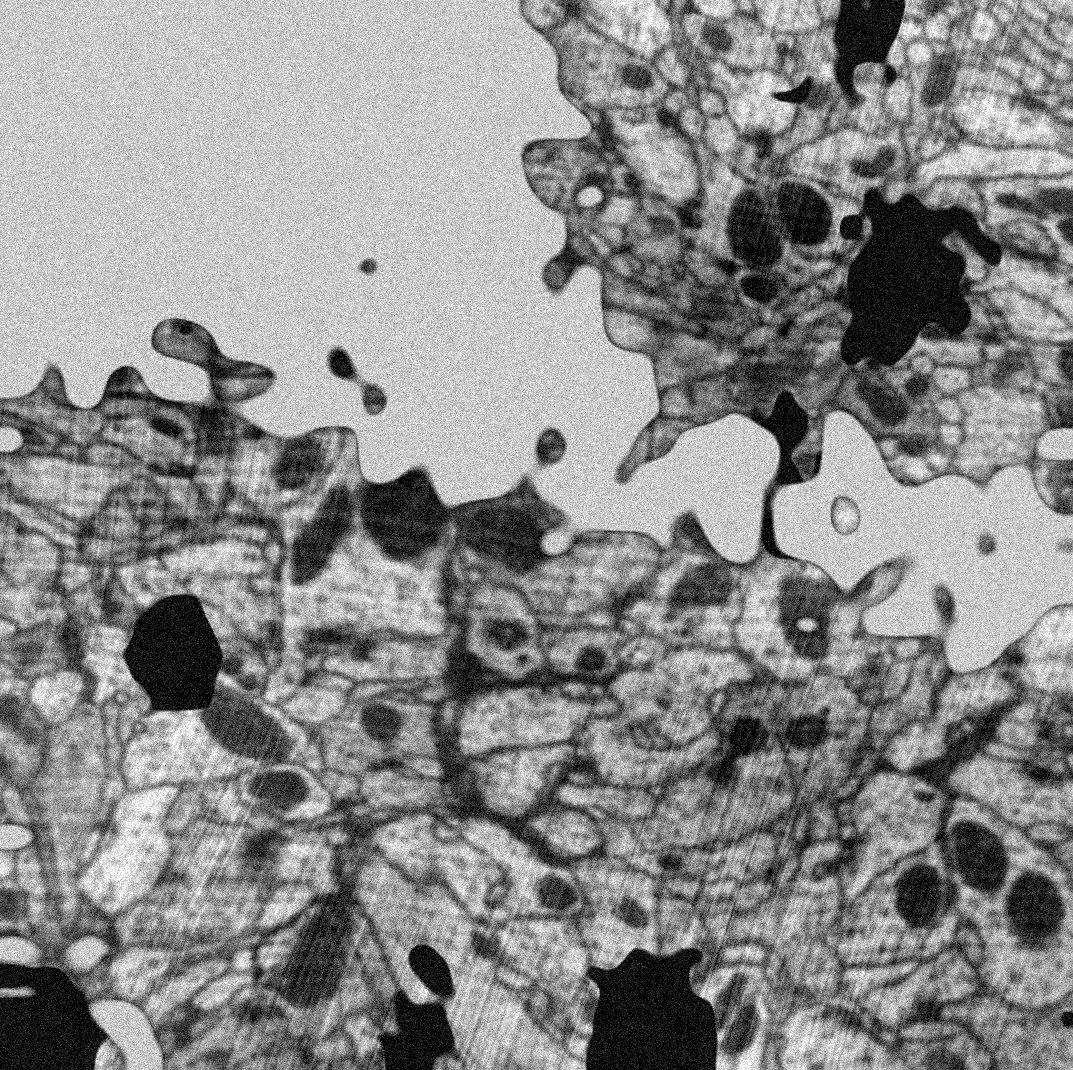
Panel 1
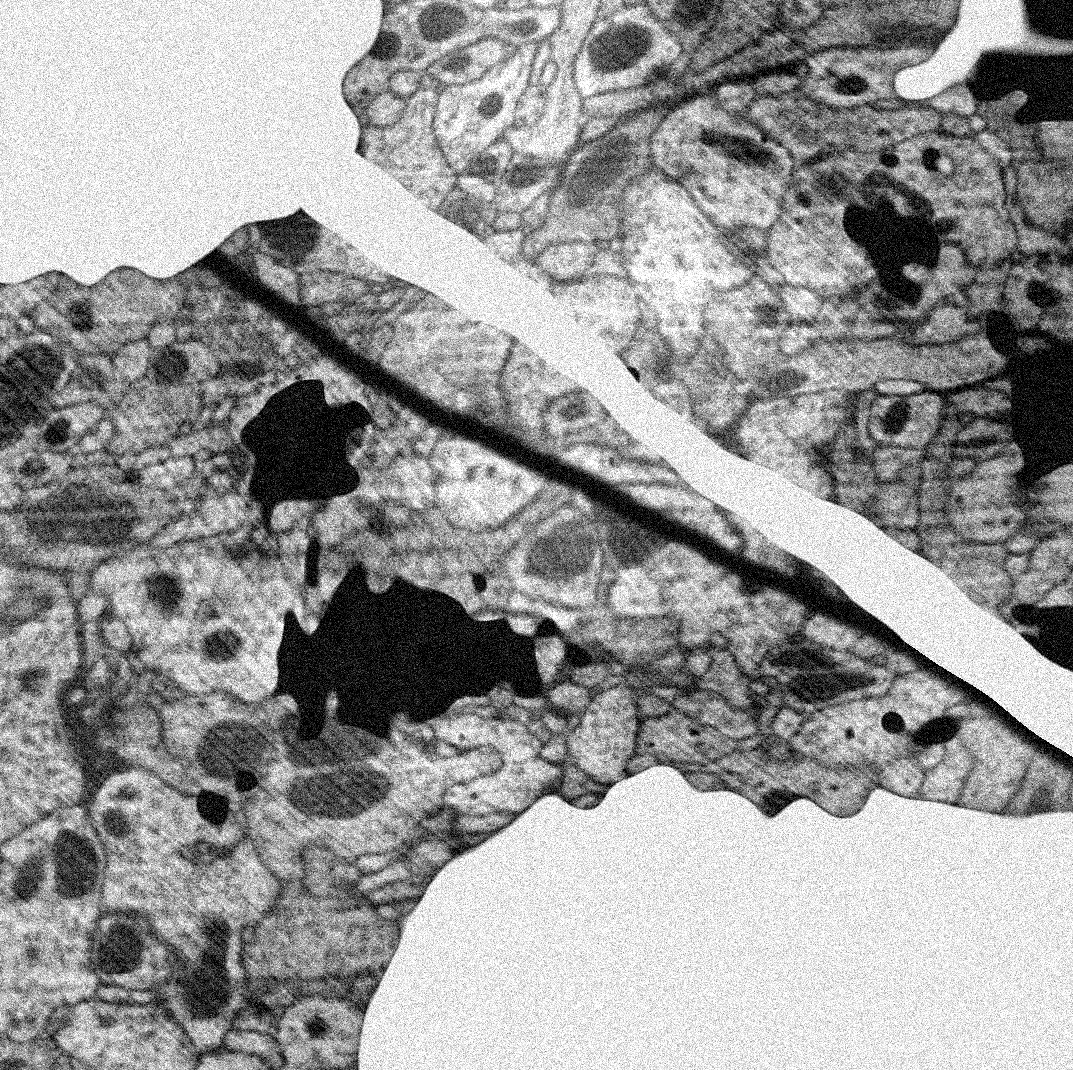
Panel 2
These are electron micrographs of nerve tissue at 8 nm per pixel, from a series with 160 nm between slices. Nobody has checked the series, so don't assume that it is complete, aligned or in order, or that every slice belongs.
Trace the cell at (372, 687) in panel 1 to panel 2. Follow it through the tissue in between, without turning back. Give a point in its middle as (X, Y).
(739, 723)

